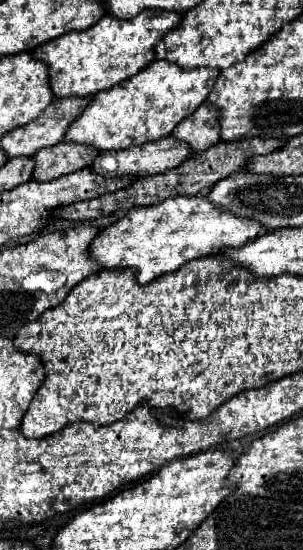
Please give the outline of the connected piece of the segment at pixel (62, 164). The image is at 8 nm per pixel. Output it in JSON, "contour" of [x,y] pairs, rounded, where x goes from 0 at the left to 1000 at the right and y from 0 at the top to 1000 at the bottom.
{"contour":[[[191,258],[172,269],[145,269],[112,280],[112,313],[106,327],[165,331],[211,316],[238,316],[251,309],[284,305],[310,284],[323,280],[304,265],[271,265],[244,258]]]}

